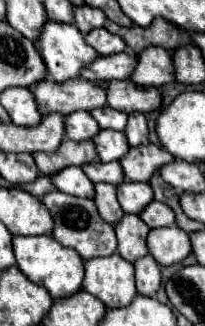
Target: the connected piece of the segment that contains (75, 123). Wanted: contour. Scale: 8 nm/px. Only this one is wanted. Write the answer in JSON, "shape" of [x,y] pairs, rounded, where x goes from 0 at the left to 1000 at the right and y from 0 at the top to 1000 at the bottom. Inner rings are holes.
{"shape":[[[380,337],[380,350],[332,350],[322,356],[322,417],[371,436],[449,429],[488,405],[478,374],[449,362],[439,344]]]}

